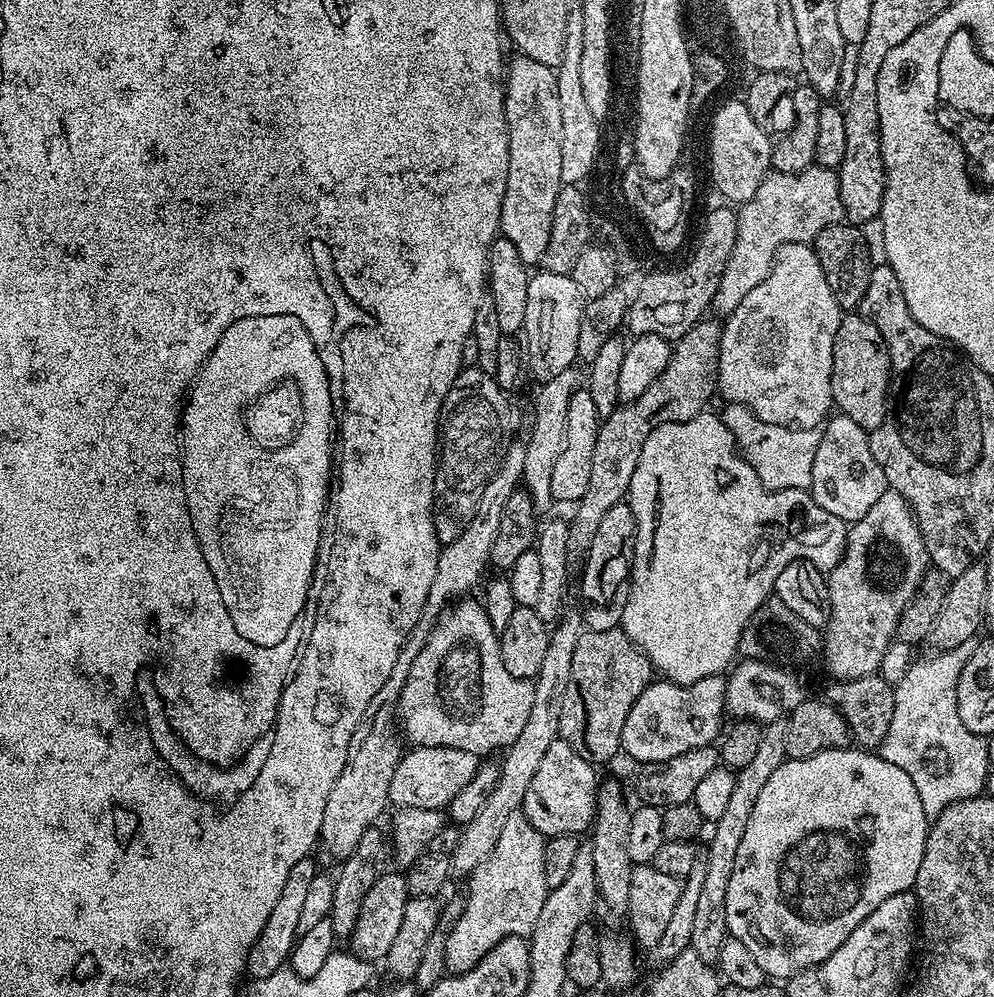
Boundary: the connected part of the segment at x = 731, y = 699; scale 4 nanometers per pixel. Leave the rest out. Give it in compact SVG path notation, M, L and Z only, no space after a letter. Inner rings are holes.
M741 659L726 676L728 685L724 703L725 713L729 717L736 716L732 718L737 721L755 722L761 726L773 724L775 720L784 720L806 699L806 692L800 685L799 678L792 672L795 671L773 664L771 660Z

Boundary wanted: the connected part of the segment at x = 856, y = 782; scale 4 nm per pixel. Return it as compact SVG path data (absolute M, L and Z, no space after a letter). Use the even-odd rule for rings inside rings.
M849 746L846 748L835 748L834 750L822 750L822 754L814 754L810 758L802 758L801 760L785 760L784 764L778 766L778 770L774 770L773 776L767 780L762 794L758 794L758 802L754 802L754 810L750 813L750 823L746 826L746 835L743 836L742 843L738 846L738 858L734 858L734 874L730 874L730 887L726 890L728 934L738 938L738 942L742 942L742 946L746 946L746 950L750 950L750 954L754 954L754 959L758 961L758 966L762 966L764 975L768 978L776 978L772 976L787 978L793 976L798 970L806 970L807 968L823 965L824 961L830 958L830 954L834 954L834 950L838 950L838 946L842 946L842 942L846 942L846 938L850 938L850 934L854 934L856 927L870 913L878 910L878 906L882 906L882 902L886 902L886 898L894 898L894 894L907 892L915 885L918 878L918 866L922 866L922 854L926 846L929 827L930 818L922 810L922 798L918 798L918 790L914 790L914 782L910 782L910 774L906 774L906 770L902 770L902 766L898 766L894 762L886 762L886 758L882 758L875 751L865 750L859 746Z

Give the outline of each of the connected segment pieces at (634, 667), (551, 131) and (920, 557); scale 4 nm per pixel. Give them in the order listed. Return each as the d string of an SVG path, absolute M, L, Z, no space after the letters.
M623 627L601 632L585 631L578 638L578 646L574 646L570 682L562 702L562 739L587 760L614 759L616 752L618 756L621 751L620 739L622 726L626 726L626 714L630 714L630 706L638 702L638 694L642 694L642 690L646 690L653 680L652 663L626 635Z
M513 55L506 64L504 82L504 113L508 127L508 173L506 174L506 194L502 198L500 211L499 235L514 242L518 250L518 258L529 266L539 265L542 254L546 254L546 246L550 246L550 234L554 222L554 206L558 202L558 194L562 187L562 117L558 107L558 82L556 74L550 66L542 66L542 62L534 62L534 58Z
M886 491L861 520L855 521L848 530L848 544L844 556L827 573L828 601L831 614L828 616L826 631L822 636L822 656L828 672L837 681L857 680L863 676L875 676L881 671L880 663L888 652L892 640L897 639L896 627L906 606L916 596L924 576L930 571L930 561L926 542L920 533L916 515L901 496L894 491Z

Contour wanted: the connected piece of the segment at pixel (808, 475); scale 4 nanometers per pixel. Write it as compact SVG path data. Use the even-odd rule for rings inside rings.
M728 402L723 406L725 408L718 412L720 420L736 439L740 455L746 462L750 462L764 488L769 488L772 492L791 492L793 488L811 489L814 450L818 450L820 441L817 429L774 426L770 422L762 422L762 418L741 404Z

